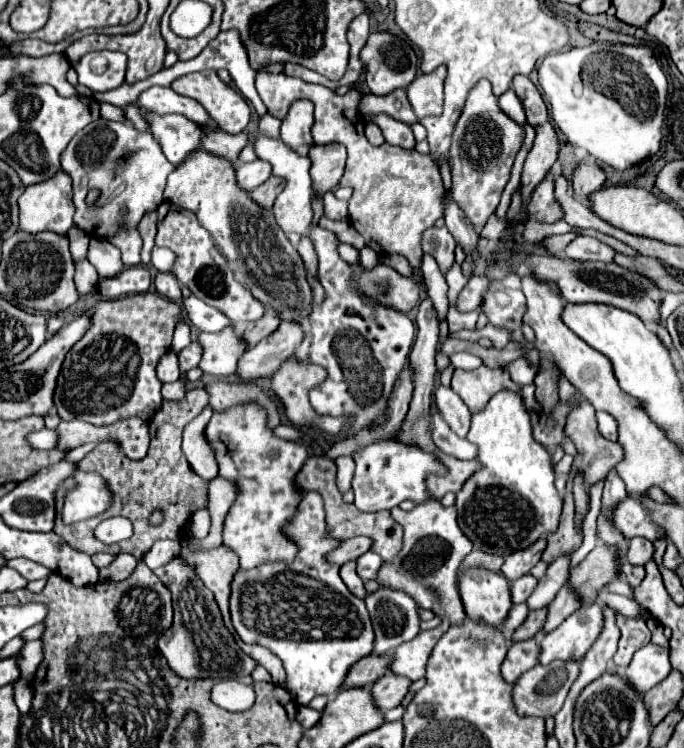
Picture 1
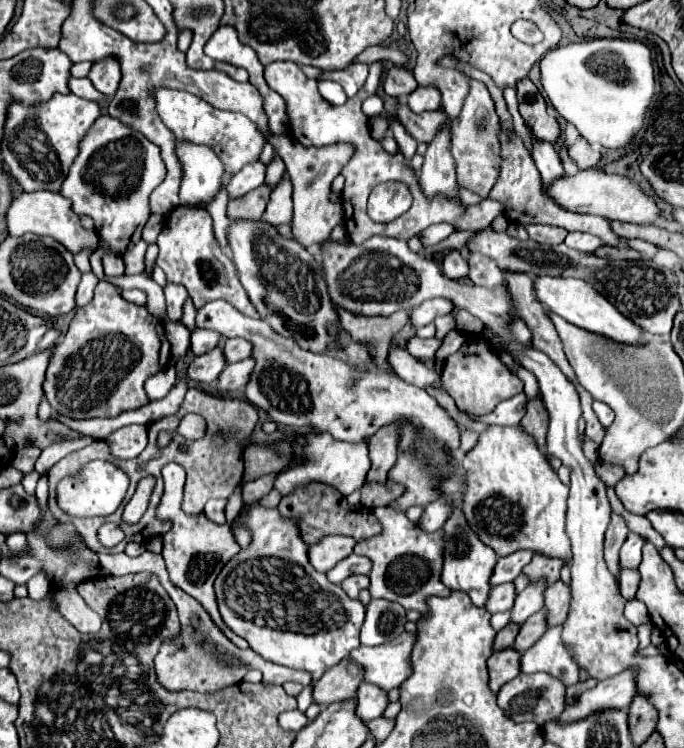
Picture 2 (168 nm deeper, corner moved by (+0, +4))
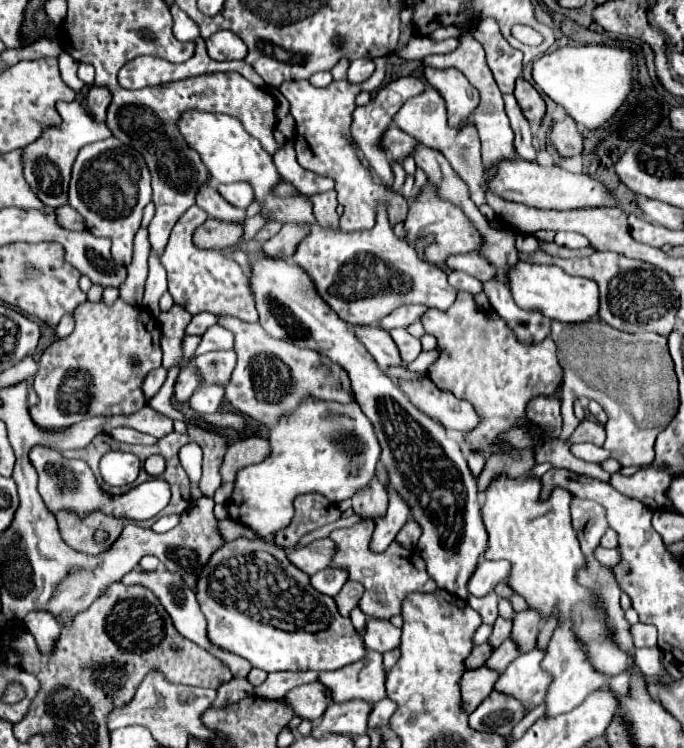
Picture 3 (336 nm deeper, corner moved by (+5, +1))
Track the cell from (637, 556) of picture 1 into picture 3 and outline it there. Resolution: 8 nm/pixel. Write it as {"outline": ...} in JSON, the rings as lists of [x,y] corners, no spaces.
{"outline":[[[596,547],[594,549],[594,557],[606,565],[606,567],[612,567],[620,561],[620,555],[618,555],[618,549],[604,549],[604,547]]]}

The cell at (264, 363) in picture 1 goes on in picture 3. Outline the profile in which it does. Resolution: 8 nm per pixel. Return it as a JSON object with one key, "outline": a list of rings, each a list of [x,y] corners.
{"outline":[[[198,387],[198,391],[190,397],[188,405],[196,413],[216,413],[224,399],[222,387]]]}

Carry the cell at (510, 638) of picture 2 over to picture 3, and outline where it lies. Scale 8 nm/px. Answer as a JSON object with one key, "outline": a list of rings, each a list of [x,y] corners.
{"outline":[[[480,645],[480,647],[474,647],[472,653],[466,657],[466,669],[478,669],[486,663],[486,659],[492,655],[492,649],[490,645]]]}

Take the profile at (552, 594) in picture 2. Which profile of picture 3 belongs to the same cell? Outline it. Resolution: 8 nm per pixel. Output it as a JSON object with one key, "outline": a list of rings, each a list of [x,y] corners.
{"outline":[[[526,609],[522,613],[518,613],[512,621],[512,633],[510,639],[514,639],[514,643],[518,643],[520,653],[532,651],[536,647],[536,637],[540,631],[540,615],[532,609]]]}

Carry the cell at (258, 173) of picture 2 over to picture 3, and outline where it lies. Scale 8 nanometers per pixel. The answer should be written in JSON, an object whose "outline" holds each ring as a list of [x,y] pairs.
{"outline":[[[230,183],[230,185],[218,185],[216,187],[218,193],[228,201],[232,203],[234,207],[240,207],[240,209],[246,209],[252,201],[254,201],[254,191],[248,183]]]}

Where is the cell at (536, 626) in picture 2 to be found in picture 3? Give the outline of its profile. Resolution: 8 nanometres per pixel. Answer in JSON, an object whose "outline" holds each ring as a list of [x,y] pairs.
{"outline":[[[506,639],[506,641],[490,655],[490,659],[486,661],[486,667],[494,669],[496,673],[502,673],[502,671],[506,671],[506,667],[508,667],[518,655],[520,655],[520,653],[518,653],[518,647],[516,647],[510,639]]]}

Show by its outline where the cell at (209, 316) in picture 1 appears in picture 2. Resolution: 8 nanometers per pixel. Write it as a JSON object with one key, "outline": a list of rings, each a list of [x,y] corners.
{"outline":[[[215,300],[203,308],[197,308],[195,324],[197,328],[215,330],[225,338],[241,336],[253,342],[251,356],[257,360],[257,364],[245,388],[245,396],[255,408],[265,410],[275,424],[311,428],[317,432],[329,432],[335,440],[359,442],[373,436],[383,424],[405,416],[423,424],[449,450],[459,448],[459,428],[455,420],[433,396],[421,388],[415,388],[413,384],[407,384],[399,376],[377,370],[359,376],[357,388],[349,390],[349,382],[355,378],[355,372],[343,364],[343,360],[299,348],[295,340],[279,336],[265,320],[247,318],[225,300]]]}

